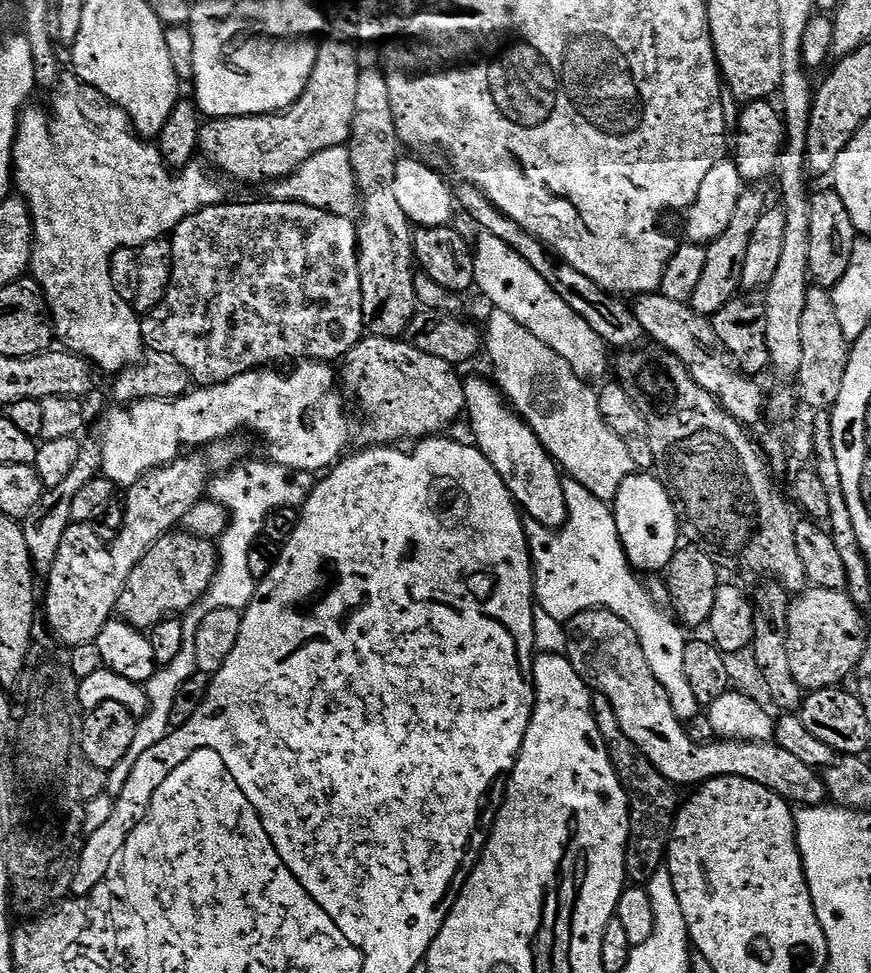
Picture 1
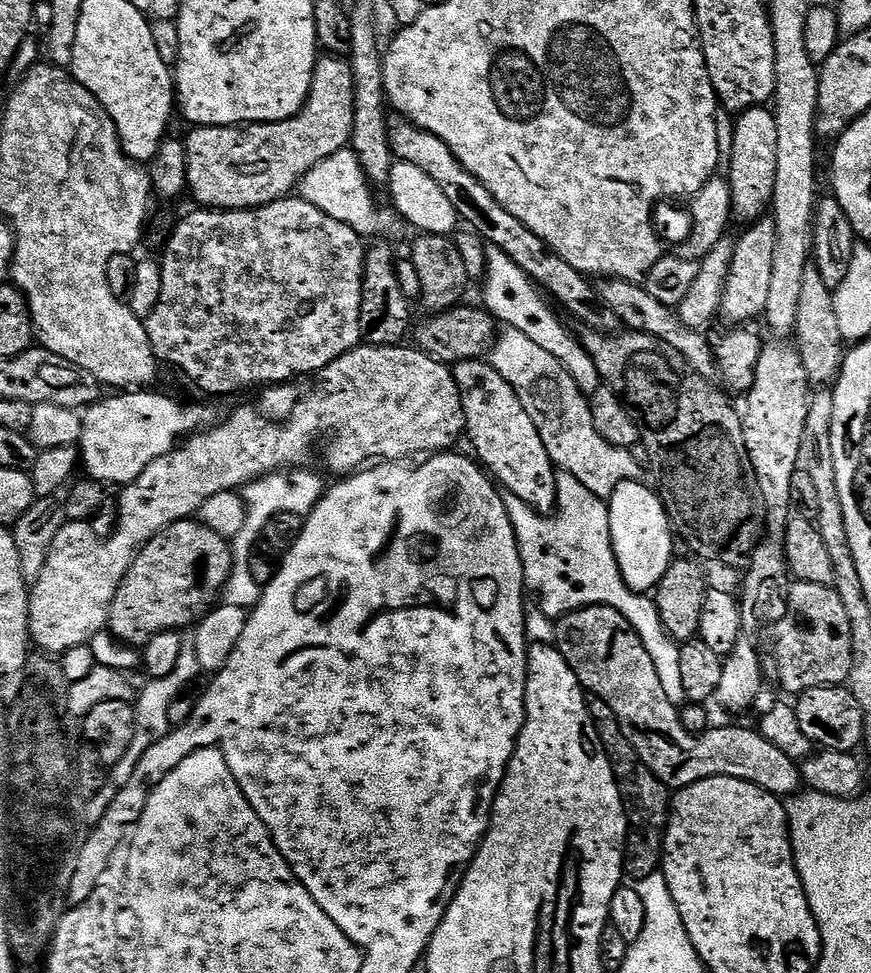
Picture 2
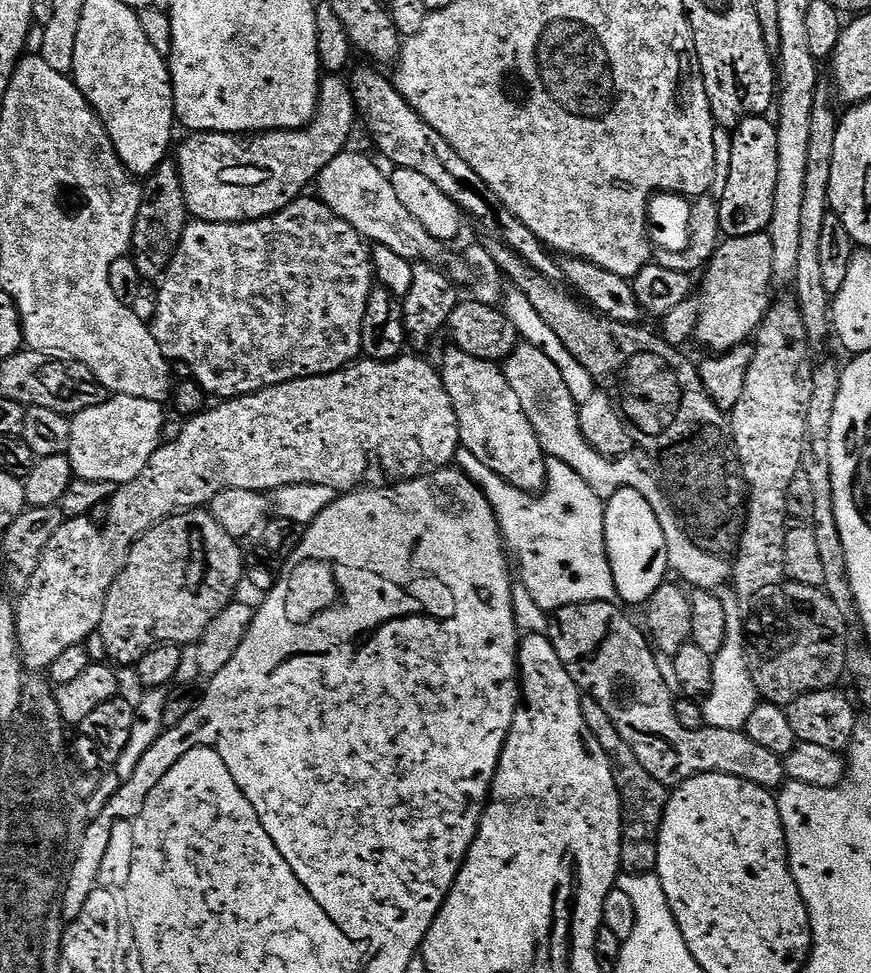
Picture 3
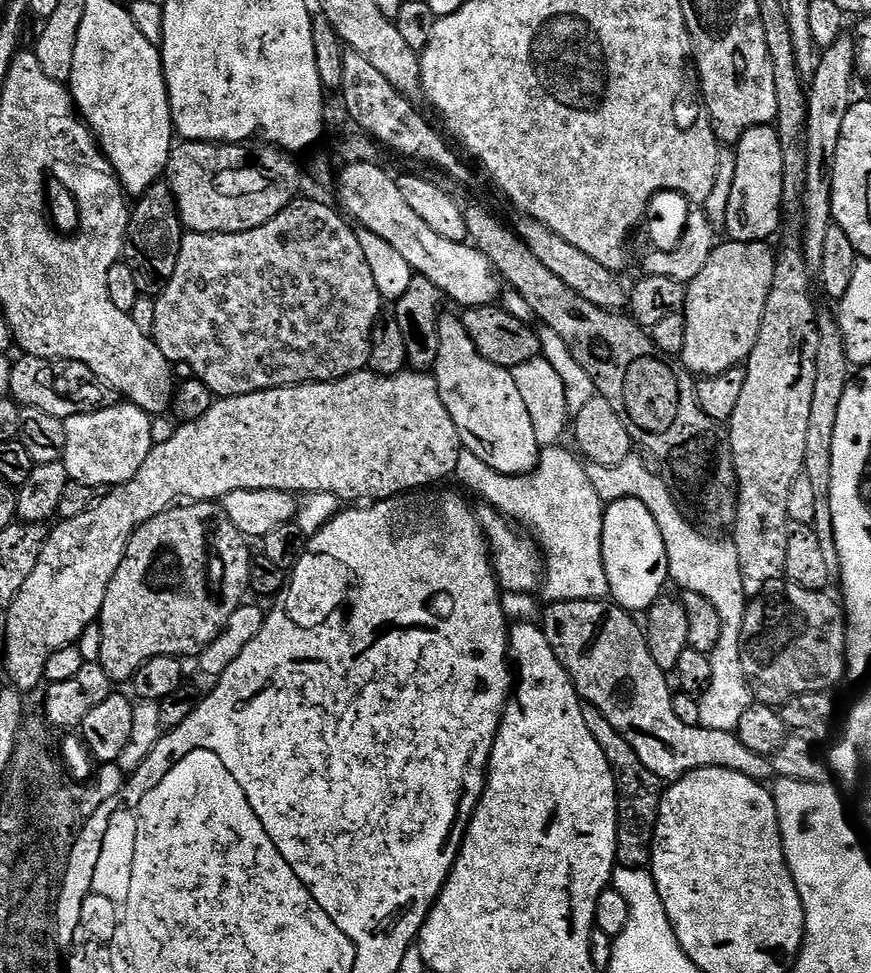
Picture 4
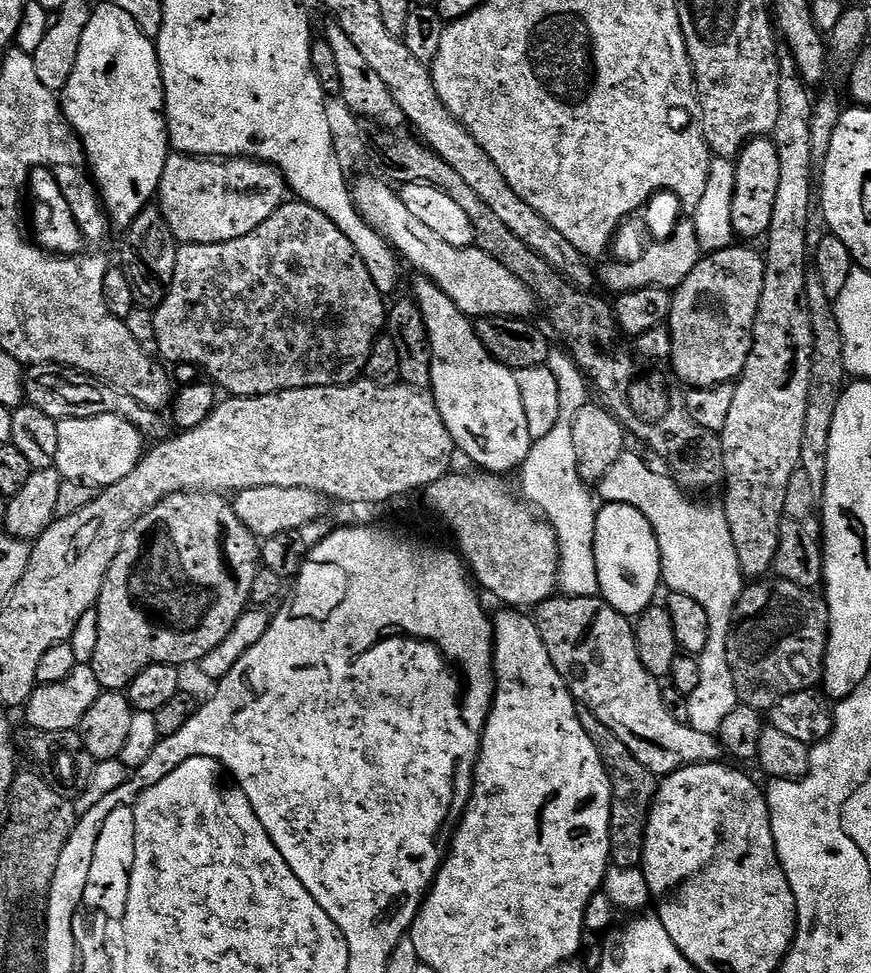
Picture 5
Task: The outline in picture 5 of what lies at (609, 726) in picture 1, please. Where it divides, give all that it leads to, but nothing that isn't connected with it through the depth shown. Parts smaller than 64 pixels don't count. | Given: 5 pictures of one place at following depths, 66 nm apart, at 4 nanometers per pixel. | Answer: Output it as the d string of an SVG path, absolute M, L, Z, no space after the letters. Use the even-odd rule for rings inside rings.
M580 708L580 721L590 734L594 746L604 763L606 774L610 778L612 787L612 813L610 814L610 860L618 868L640 868L644 863L644 835L648 825L648 815L652 809L652 802L656 799L658 787L657 777L652 775L625 744L615 736L588 708Z

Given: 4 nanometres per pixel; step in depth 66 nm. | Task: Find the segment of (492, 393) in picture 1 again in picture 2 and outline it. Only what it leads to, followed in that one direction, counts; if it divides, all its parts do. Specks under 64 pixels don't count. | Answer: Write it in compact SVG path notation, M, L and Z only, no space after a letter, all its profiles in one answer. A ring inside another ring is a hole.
M484 358L463 360L452 368L452 376L462 398L466 436L472 439L475 459L491 473L501 489L522 498L536 512L555 512L558 469L550 454L546 454L538 426L526 414L526 406L518 402L518 394L514 394L510 382Z

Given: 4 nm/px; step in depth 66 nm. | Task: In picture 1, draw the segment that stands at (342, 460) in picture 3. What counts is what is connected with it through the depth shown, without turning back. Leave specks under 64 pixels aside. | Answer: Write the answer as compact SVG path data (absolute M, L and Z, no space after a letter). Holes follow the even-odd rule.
M365 335L342 358L338 368L338 376L365 411L368 421L364 424L364 444L368 446L396 446L400 440L419 442L447 433L447 428L456 419L465 415L464 380L451 364L442 362L442 358L434 358L431 354L422 354L422 350L414 350L403 338L390 336ZM240 438L215 440L147 472L127 489L124 525L109 548L100 541L91 523L69 524L66 534L62 534L62 546L58 546L58 558L54 558L46 573L48 589L42 592L42 616L52 627L51 635L67 646L95 642L100 631L113 619L126 578L130 578L130 570L142 562L154 542L183 522L186 510L190 510L194 502L205 499L217 474L235 468L245 456Z

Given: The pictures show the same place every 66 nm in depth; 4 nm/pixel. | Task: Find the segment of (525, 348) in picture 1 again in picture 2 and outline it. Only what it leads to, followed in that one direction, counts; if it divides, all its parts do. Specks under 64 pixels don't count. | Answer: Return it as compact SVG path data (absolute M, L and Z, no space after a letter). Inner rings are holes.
M505 327L497 335L496 343L492 345L490 362L498 370L498 374L502 374L502 378L506 378L506 382L510 382L514 394L518 394L518 402L522 402L522 406L526 406L526 414L530 414L534 426L538 426L538 434L542 438L542 446L546 446L546 454L550 454L553 464L559 471L574 474L574 478L578 478L578 482L582 482L582 486L586 486L586 490L590 490L590 494L605 501L612 497L614 490L622 482L645 479L646 468L634 462L629 449L614 446L610 442L606 442L606 438L602 438L602 434L598 434L598 430L594 426L589 397L580 389L578 382L574 382L574 378L570 378L570 370L566 370L566 366L562 366L562 362L558 358L554 358L554 354L542 350L542 346L537 346L531 338L526 338L526 334L522 334L522 330Z

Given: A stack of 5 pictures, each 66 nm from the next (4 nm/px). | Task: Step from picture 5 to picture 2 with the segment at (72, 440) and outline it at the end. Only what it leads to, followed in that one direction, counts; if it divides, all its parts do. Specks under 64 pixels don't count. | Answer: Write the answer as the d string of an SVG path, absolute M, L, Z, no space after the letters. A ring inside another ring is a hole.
M128 390L123 394L112 394L109 400L101 398L83 413L78 456L82 461L82 468L88 471L85 473L91 479L100 480L107 486L123 486L134 482L134 478L138 478L138 474L142 474L142 470L146 470L150 462L162 458L177 447L181 438L187 438L217 423L218 415L216 416L215 410L204 404L179 404L160 392L152 391L156 390Z

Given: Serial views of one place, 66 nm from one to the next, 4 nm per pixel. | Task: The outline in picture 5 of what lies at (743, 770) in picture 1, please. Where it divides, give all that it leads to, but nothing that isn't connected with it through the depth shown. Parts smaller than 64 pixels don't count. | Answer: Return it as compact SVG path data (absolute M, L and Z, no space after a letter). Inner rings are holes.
M553 594L549 600L543 600L542 603L536 605L534 609L534 619L538 630L542 634L542 642L546 646L546 650L550 654L550 662L554 662L554 670L558 670L558 674L562 674L562 678L566 682L566 686L572 691L572 697L576 699L577 705L588 708L596 717L598 722L602 722L622 741L626 750L630 750L630 754L634 754L634 758L638 758L638 762L642 762L642 766L646 766L646 770L650 770L652 775L657 778L663 778L678 771L679 768L688 768L692 764L715 764L721 759L722 749L720 741L716 736L710 734L702 734L698 730L691 728L688 723L678 721L672 717L672 712L668 709L668 704L664 701L664 696L660 693L661 681L657 677L650 674L650 670L646 670L646 666L642 666L642 658L638 658L638 646L636 645L636 629L633 621L629 617L624 616L618 610L614 610L614 606L610 606L600 596L591 596L590 598L582 598L581 596L565 596L563 594Z

